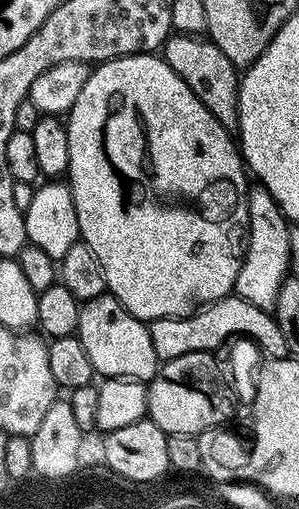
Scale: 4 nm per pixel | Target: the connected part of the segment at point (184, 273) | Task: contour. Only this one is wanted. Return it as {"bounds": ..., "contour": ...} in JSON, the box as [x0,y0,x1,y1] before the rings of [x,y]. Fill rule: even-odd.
{"bounds":[65,54,249,322],"contour":[[[140,54],[138,56],[118,56],[116,60],[107,60],[92,71],[90,78],[81,86],[81,94],[77,94],[77,102],[73,102],[71,111],[65,120],[67,141],[69,142],[69,166],[67,172],[71,197],[77,210],[77,222],[82,243],[93,250],[101,270],[105,274],[107,292],[115,296],[129,314],[138,320],[150,322],[166,316],[184,315],[192,307],[194,300],[214,302],[232,295],[235,291],[237,274],[243,265],[243,254],[247,242],[247,194],[249,191],[248,173],[241,155],[240,145],[236,137],[228,132],[205,106],[181,82],[177,74],[164,62],[159,54]]]}

